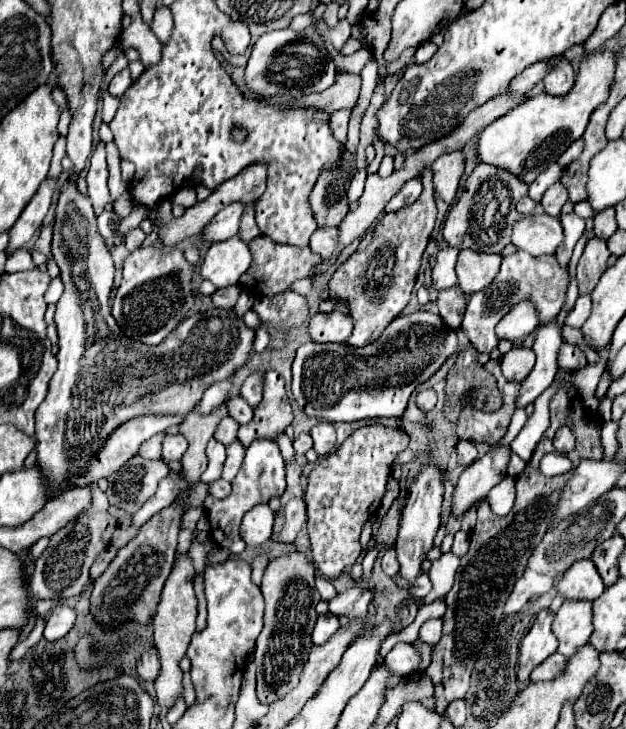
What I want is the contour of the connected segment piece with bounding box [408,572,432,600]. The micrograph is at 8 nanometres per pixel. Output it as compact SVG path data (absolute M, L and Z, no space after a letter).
M422 572L422 574L418 576L418 582L414 584L414 588L412 588L412 586L408 588L408 592L410 592L416 600L426 598L426 596L430 594L430 590L432 590L432 582L430 582L430 578L428 578L426 572Z

